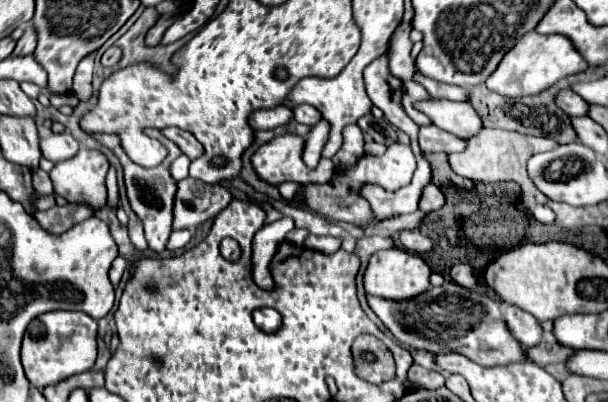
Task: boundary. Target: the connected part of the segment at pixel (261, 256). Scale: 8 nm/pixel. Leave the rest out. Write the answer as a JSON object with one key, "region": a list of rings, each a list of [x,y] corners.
{"region":[[[282,217],[274,223],[264,225],[254,235],[254,241],[252,241],[254,257],[252,257],[252,261],[254,261],[254,281],[258,287],[262,287],[266,291],[272,291],[276,287],[268,265],[276,253],[276,247],[286,239],[286,233],[292,229],[294,229],[292,217]]]}

